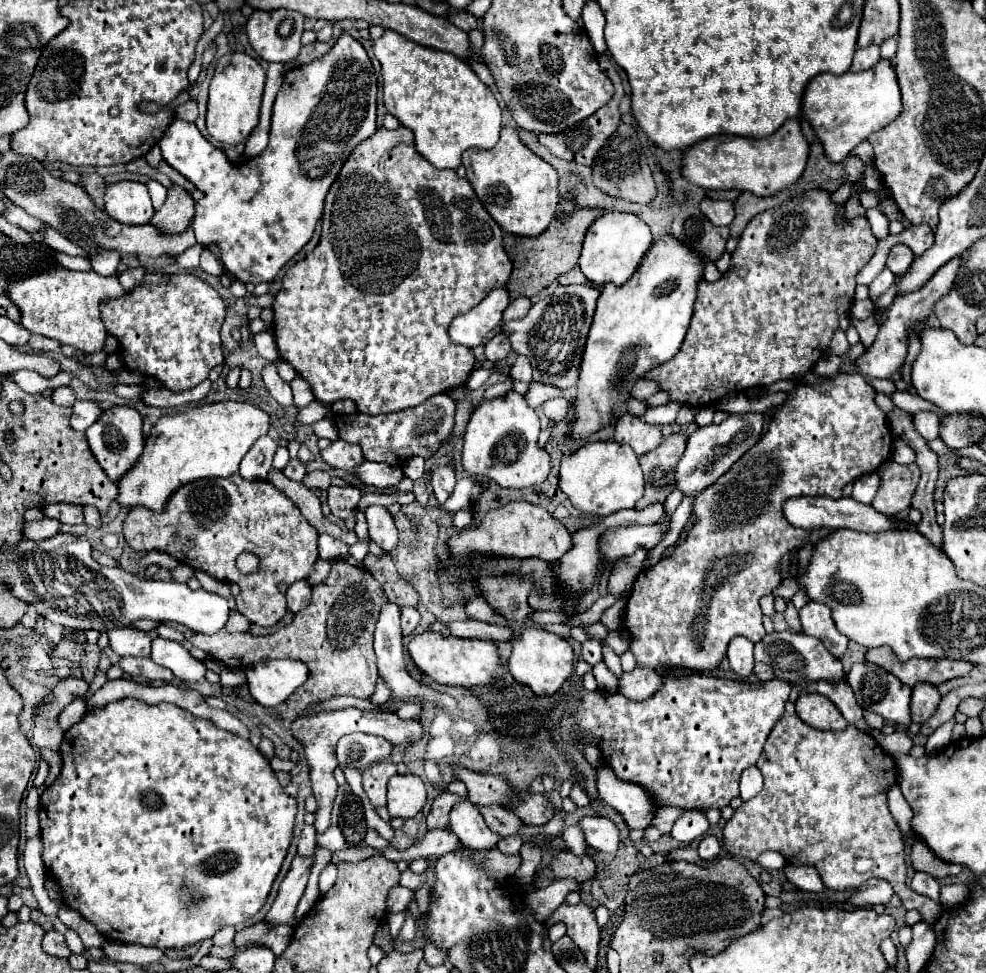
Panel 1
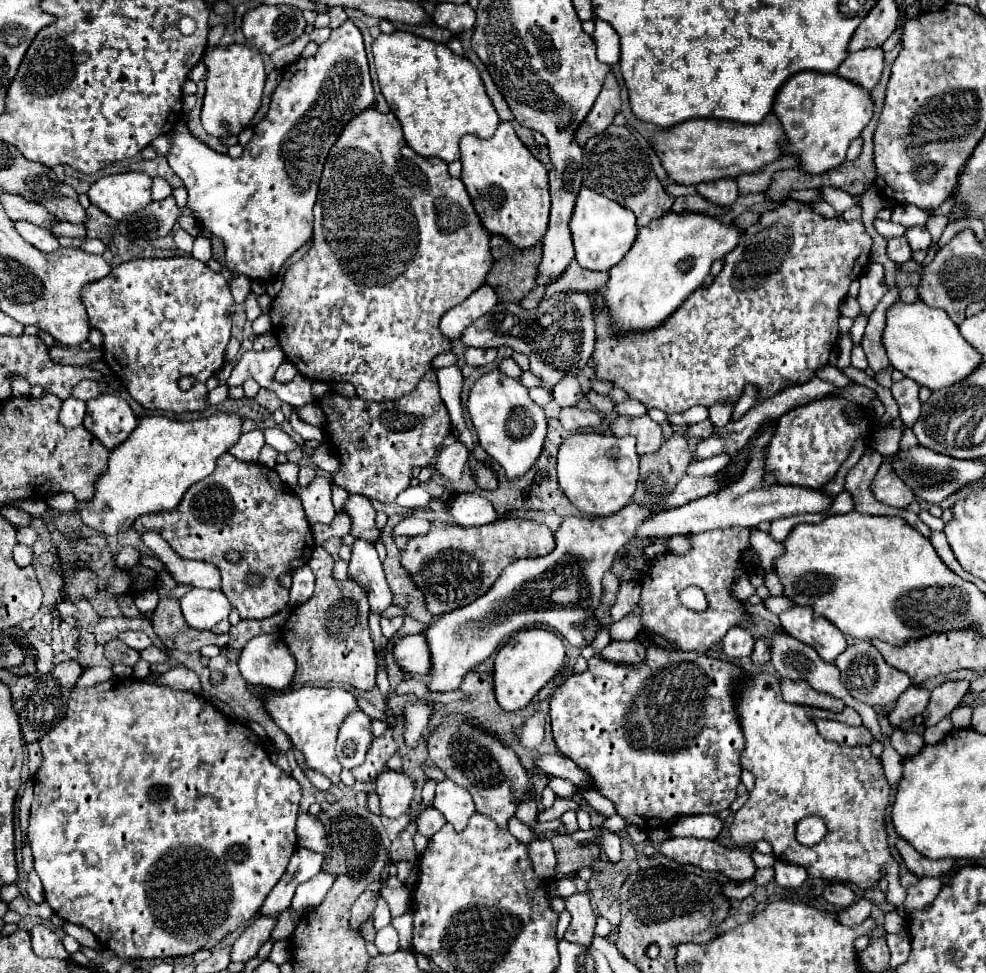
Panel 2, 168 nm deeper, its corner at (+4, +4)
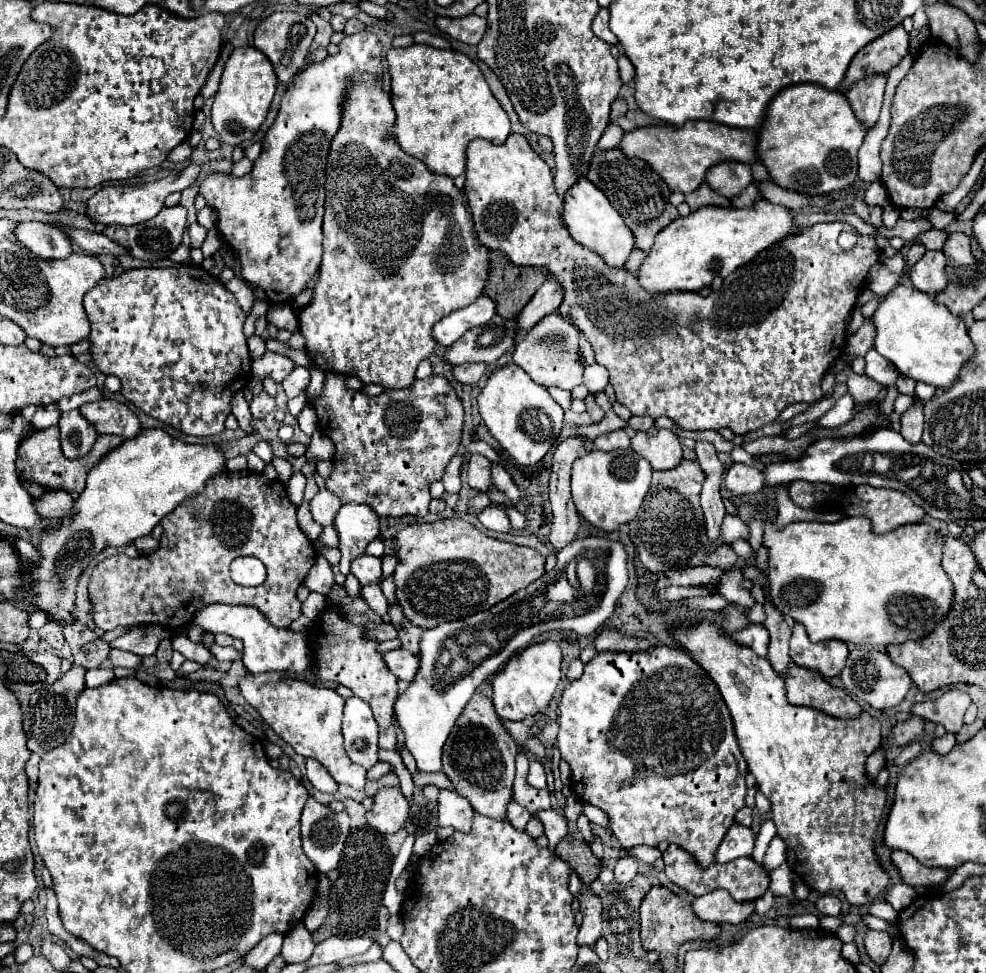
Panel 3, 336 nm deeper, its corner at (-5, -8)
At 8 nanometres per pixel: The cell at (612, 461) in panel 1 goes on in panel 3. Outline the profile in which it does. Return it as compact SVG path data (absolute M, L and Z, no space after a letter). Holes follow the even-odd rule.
M591 450L577 458L571 476L571 494L577 512L595 528L603 532L613 532L619 526L633 520L641 508L641 502L651 486L651 464L633 452L627 450Z

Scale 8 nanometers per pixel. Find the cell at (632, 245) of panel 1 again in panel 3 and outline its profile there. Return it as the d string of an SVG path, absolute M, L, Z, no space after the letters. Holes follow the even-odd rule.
M579 178L563 198L563 212L561 212L563 224L567 226L571 238L591 250L595 250L609 266L623 266L633 250L633 234L625 226L623 218L617 214L617 210L611 206L607 196L593 186L587 178Z

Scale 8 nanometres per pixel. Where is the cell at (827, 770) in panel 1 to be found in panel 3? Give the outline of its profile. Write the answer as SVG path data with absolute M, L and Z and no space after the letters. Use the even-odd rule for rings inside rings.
M703 618L695 624L677 624L673 630L675 642L713 678L719 688L735 726L735 736L739 748L747 760L749 772L757 780L757 788L771 800L771 812L763 814L763 820L771 818L777 826L777 834L787 844L787 864L789 868L805 880L805 884L821 894L831 890L841 890L849 904L859 906L873 902L883 896L889 888L889 876L875 858L873 834L881 820L887 794L875 788L875 784L865 776L865 760L881 742L881 724L867 712L853 720L829 718L813 708L793 706L785 698L785 682L773 670L767 658L753 654L745 646L737 646L725 630Z

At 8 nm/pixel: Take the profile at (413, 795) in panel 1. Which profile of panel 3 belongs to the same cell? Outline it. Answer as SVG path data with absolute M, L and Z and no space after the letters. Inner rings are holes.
M381 788L373 796L373 806L367 810L367 824L381 834L403 828L409 814L409 802L401 788Z

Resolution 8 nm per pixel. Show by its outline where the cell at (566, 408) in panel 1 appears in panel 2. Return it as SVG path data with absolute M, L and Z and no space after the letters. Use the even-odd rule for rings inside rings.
M566 406L566 408L560 408L558 420L560 420L562 428L576 432L580 428L598 426L602 422L602 414L596 410L582 410L578 406Z

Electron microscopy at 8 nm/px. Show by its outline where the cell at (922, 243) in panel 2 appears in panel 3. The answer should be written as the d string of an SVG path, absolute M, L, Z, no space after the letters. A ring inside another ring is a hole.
M927 250L925 256L909 270L909 280L917 290L935 296L949 284L945 266L947 260L941 250Z

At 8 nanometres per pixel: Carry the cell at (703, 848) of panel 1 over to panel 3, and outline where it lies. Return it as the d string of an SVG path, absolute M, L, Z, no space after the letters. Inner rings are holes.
M671 844L665 852L663 852L663 862L665 862L665 876L677 884L679 888L687 890L693 896L703 896L707 892L713 892L717 888L723 888L731 894L731 898L735 902L753 902L759 896L763 896L769 888L769 872L757 864L753 858L737 858L733 862L727 864L713 864L711 868L699 868L695 858L687 852L683 852L679 846Z

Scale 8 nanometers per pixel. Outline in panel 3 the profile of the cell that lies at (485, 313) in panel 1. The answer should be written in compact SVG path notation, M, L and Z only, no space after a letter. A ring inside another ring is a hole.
M479 296L473 304L441 318L441 322L433 326L433 338L441 346L451 346L469 328L483 326L485 322L489 322L491 316L495 316L495 302L489 296Z

